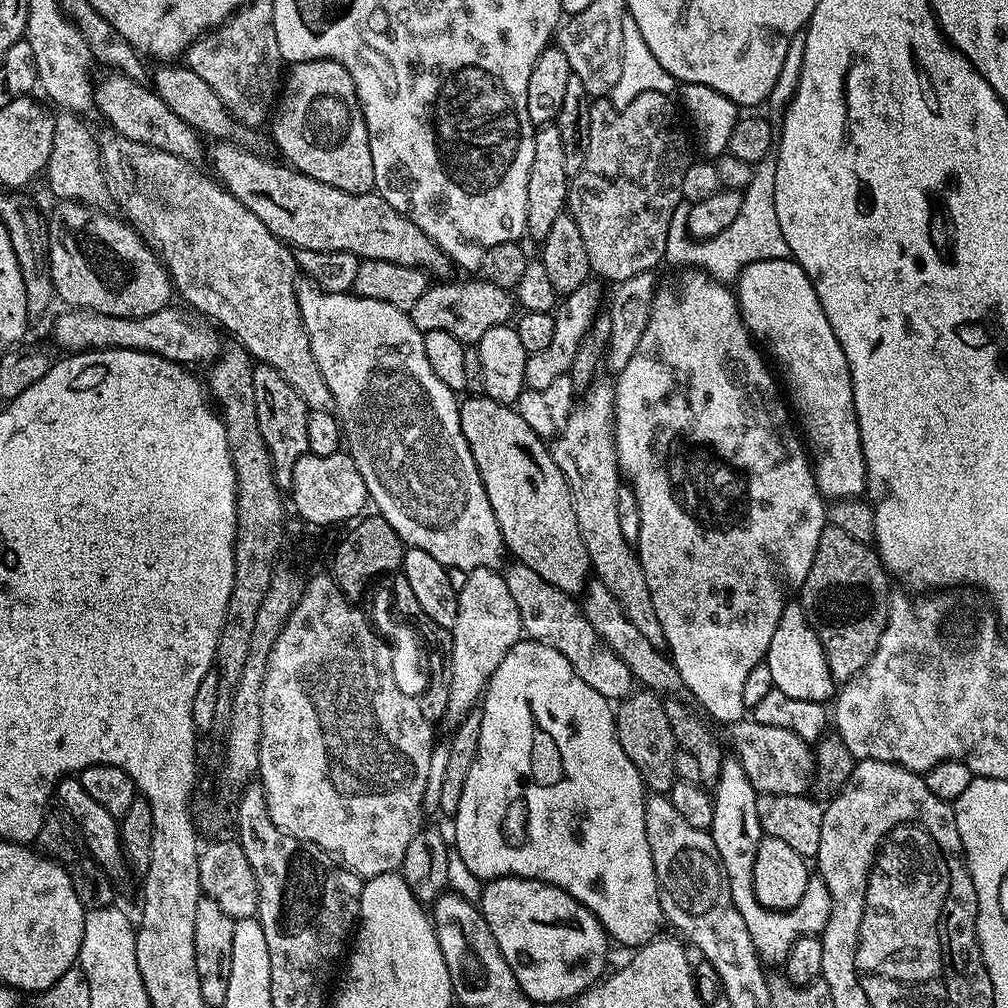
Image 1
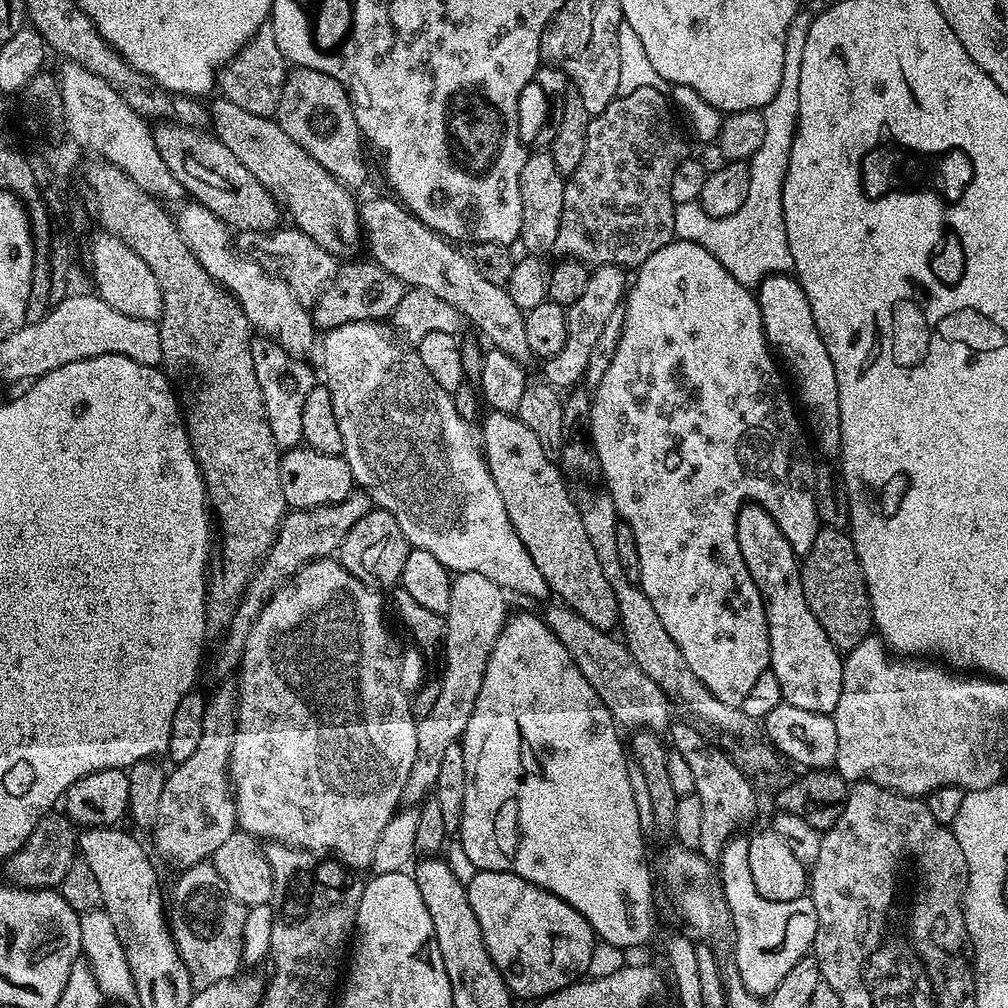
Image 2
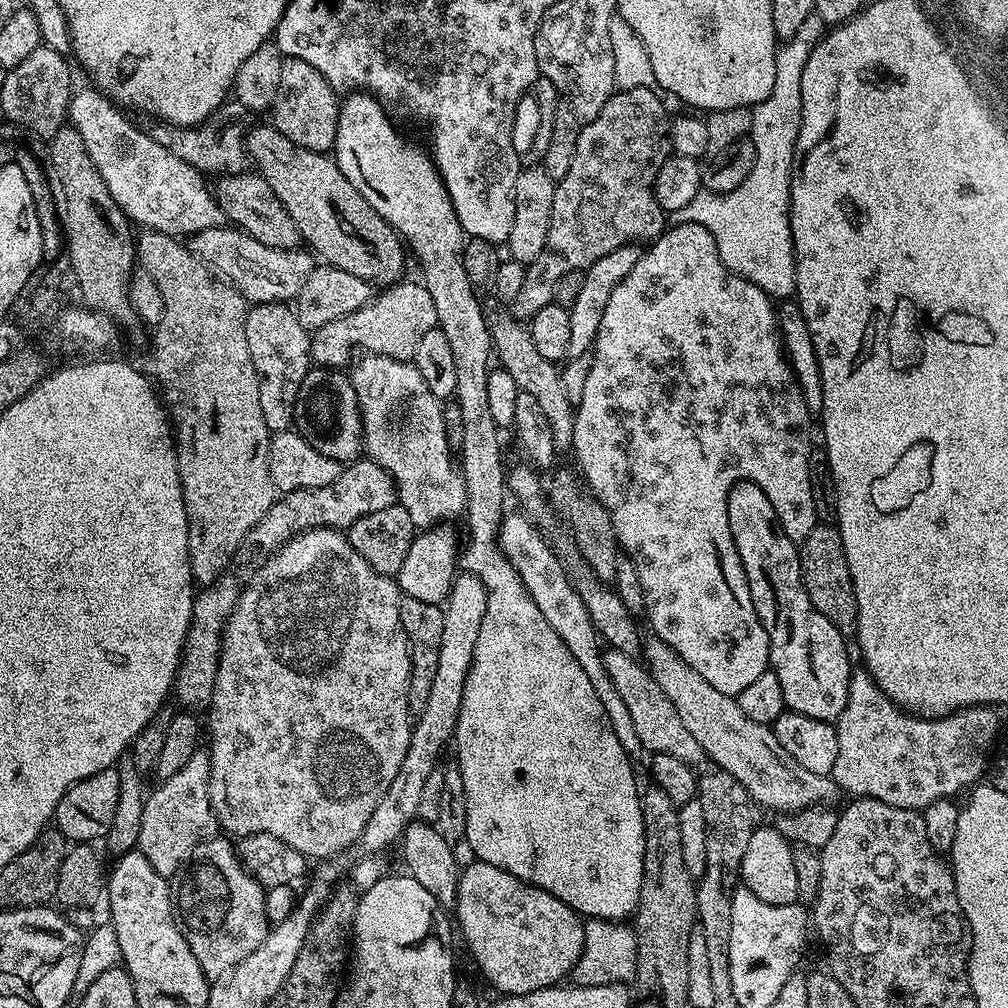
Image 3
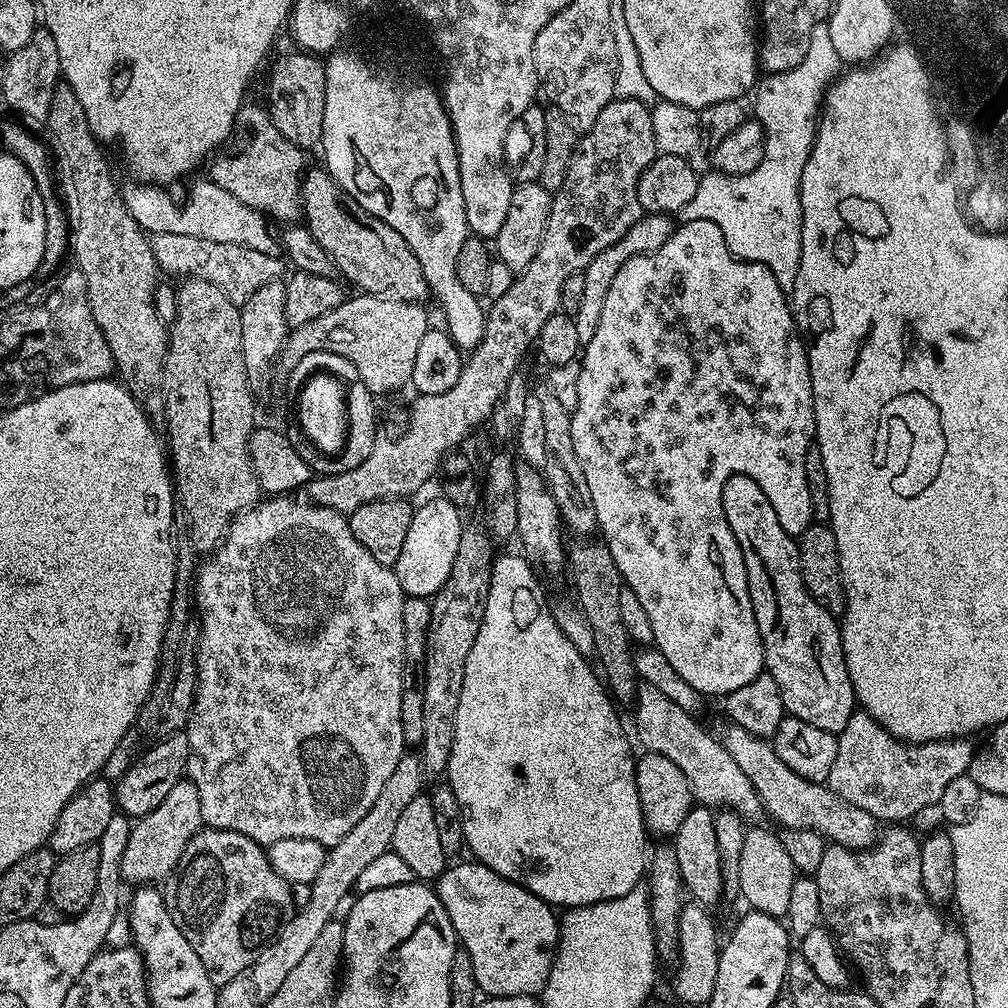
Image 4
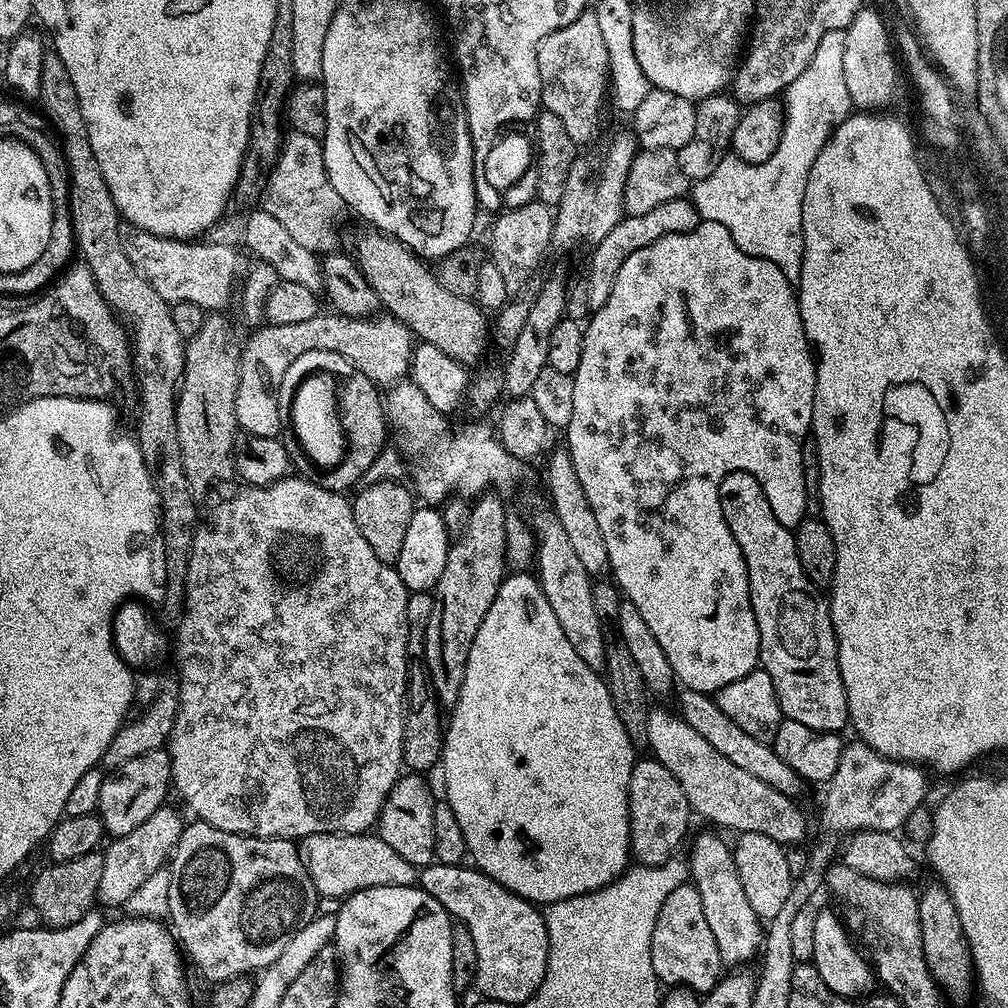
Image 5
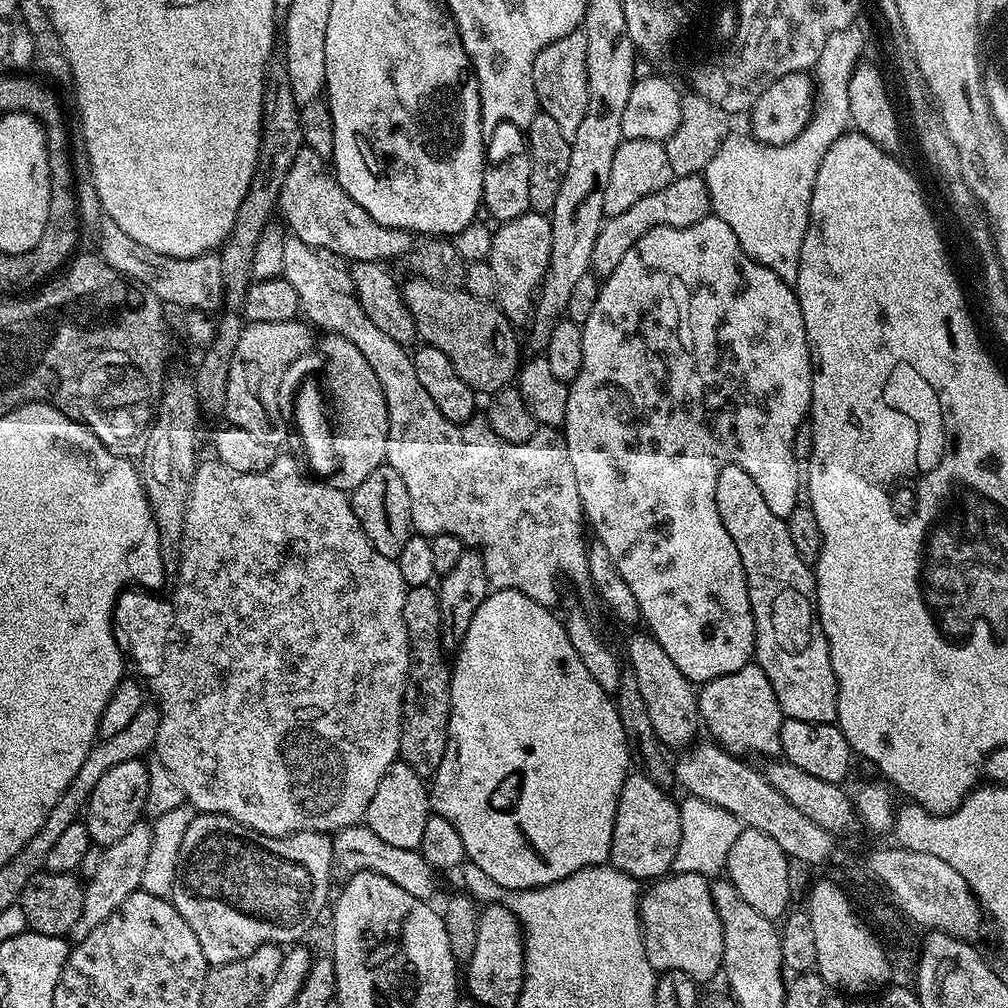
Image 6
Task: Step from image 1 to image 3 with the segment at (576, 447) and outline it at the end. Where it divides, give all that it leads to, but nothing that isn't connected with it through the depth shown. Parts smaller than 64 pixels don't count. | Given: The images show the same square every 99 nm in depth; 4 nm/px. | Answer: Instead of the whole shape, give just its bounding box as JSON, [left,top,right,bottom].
[642,635,841,814]

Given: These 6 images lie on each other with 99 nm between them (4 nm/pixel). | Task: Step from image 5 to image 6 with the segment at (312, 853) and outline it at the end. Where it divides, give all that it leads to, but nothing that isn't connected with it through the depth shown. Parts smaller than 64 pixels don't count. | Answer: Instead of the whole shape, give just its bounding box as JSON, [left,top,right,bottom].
[332,823,434,900]

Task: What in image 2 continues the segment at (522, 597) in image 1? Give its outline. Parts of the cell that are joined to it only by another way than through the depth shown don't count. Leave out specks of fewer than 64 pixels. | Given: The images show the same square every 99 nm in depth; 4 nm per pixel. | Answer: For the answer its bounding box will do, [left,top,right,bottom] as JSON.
[542,602,674,734]

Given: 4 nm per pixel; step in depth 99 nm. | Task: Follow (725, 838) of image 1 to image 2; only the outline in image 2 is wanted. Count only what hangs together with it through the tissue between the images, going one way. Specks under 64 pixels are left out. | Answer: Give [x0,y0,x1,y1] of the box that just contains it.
[718,834,818,998]

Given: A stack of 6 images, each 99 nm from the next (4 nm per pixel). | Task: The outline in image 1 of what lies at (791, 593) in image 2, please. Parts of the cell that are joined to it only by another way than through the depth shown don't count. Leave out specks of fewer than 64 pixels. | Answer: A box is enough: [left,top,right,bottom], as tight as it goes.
[766,602,838,704]

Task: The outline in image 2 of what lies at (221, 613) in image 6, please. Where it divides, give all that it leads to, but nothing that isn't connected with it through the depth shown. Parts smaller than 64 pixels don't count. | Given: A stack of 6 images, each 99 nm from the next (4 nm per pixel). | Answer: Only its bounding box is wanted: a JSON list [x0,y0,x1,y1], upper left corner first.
[228,558,418,870]

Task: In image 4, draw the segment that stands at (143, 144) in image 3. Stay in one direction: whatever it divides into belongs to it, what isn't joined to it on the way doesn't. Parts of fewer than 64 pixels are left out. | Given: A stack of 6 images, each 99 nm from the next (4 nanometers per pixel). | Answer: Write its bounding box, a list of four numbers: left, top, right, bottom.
[123,178,278,255]

